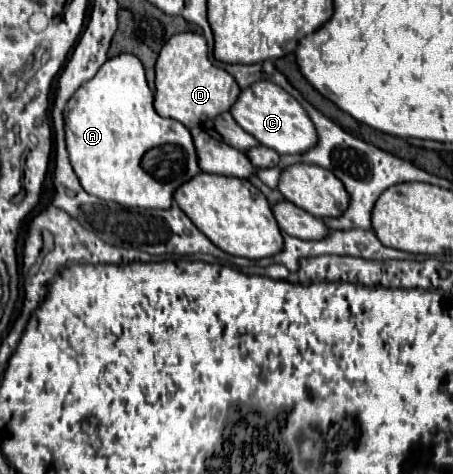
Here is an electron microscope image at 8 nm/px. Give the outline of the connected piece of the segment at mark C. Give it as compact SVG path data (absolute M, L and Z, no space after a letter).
M260 80L244 88L236 104L230 108L230 114L242 130L278 154L302 154L316 144L316 128L312 126L312 120L304 108L278 84L272 84L268 80Z

